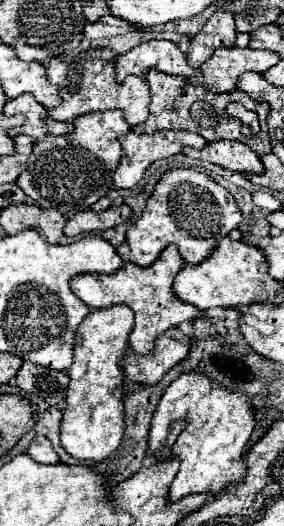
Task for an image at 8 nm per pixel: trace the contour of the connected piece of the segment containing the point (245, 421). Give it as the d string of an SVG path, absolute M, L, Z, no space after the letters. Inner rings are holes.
M200 372L182 374L170 384L152 414L148 432L148 452L154 458L160 458L162 452L168 450L168 458L180 460L180 470L168 490L168 502L190 494L206 494L206 500L212 502L224 488L246 474L242 452L254 430L254 412L248 404L246 394L226 390ZM176 420L184 420L186 428L180 432L178 440L166 448L168 432Z

